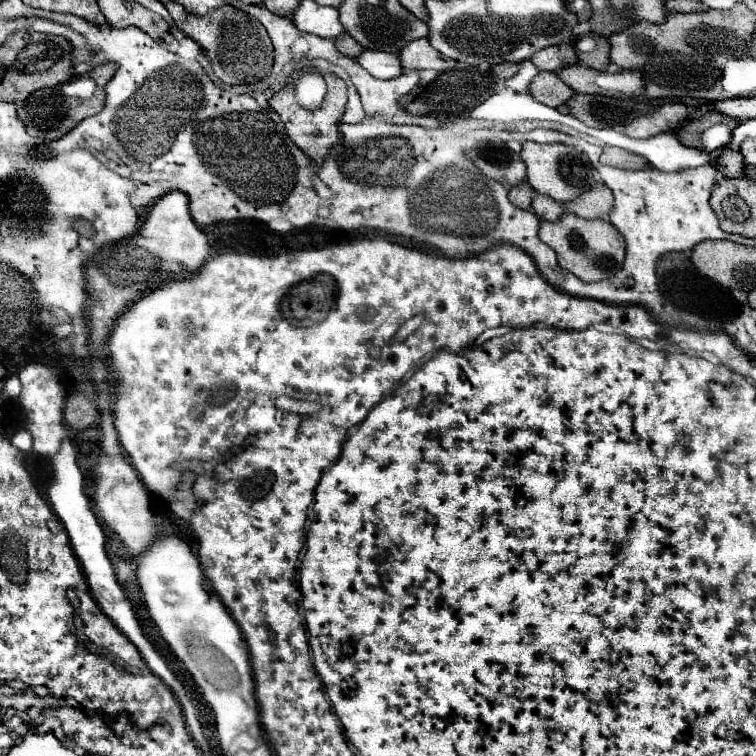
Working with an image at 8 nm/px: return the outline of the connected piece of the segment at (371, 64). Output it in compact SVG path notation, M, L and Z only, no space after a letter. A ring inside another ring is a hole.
M366 51L356 59L370 75L378 79L394 79L402 75L402 65L398 61L398 55L394 53L382 53L382 51Z

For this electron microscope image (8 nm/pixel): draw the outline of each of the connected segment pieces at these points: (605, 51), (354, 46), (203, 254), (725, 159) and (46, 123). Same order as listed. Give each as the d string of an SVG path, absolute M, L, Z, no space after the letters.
M598 37L598 43L596 43L594 51L590 51L590 53L578 51L578 59L592 69L606 71L606 67L610 65L610 41L608 41L608 37Z
M342 33L338 39L336 39L336 47L340 49L340 53L356 59L358 53L362 53L362 45L358 45L358 41L354 41L354 37L350 37L348 33Z
M178 191L166 193L166 197L160 197L152 205L144 223L140 225L138 237L140 237L140 241L150 243L158 251L158 259L164 263L164 269L166 269L166 265L182 265L182 269L172 269L174 273L176 271L188 271L188 275L196 273L200 269L200 265L204 265L210 259L208 239L190 217L188 197Z
M724 149L724 153L718 157L716 167L726 175L726 177L742 177L742 169L744 169L744 161L742 161L742 153L740 151L732 151L732 149Z
M106 63L106 65L100 65L96 69L92 69L88 73L90 79L96 81L96 91L90 99L82 101L82 99L76 99L76 97L66 97L62 95L62 87L54 87L54 89L40 89L40 91L34 91L26 101L22 101L18 105L18 117L24 121L26 125L26 131L32 135L32 137L38 137L42 141L52 141L52 139L60 139L64 137L70 129L74 129L82 119L98 113L104 109L104 103L106 103L106 81L110 81L110 77L114 75L114 69L118 69L118 65L114 63Z

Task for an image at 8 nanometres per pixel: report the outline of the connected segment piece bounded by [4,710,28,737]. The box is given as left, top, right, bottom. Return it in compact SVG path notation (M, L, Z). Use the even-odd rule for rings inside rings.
M16 710L12 711L13 717L7 722L7 724L4 724L7 729L11 730L13 732L13 736L19 736L22 737L22 734L26 734L28 731L28 726L25 725L24 721L17 716Z

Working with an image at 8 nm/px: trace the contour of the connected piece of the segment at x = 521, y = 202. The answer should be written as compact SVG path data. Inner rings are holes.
M524 181L522 185L516 185L510 189L510 201L520 207L520 209L530 209L530 201L532 201L532 195L534 195L534 189Z

